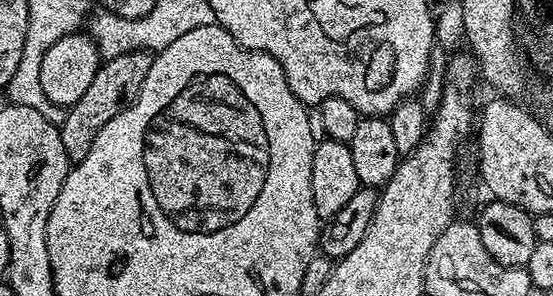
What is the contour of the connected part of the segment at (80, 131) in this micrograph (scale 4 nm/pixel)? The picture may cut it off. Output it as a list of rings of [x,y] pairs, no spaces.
[[[138,49],[132,53],[122,53],[116,57],[108,57],[93,75],[93,83],[89,83],[85,95],[77,99],[64,112],[63,123],[58,126],[59,146],[65,151],[68,162],[74,163],[89,155],[89,147],[93,147],[93,139],[101,132],[101,127],[113,119],[113,115],[121,115],[135,102],[141,91],[141,83],[145,83],[145,75],[149,75],[153,57],[146,49]]]

